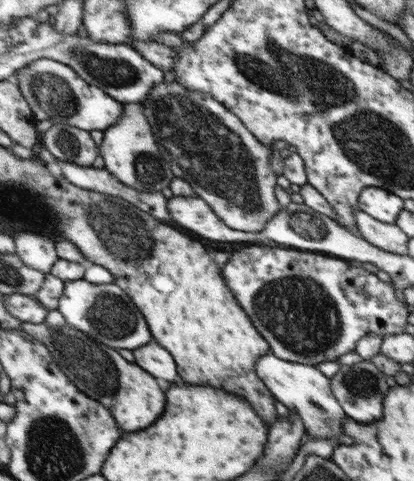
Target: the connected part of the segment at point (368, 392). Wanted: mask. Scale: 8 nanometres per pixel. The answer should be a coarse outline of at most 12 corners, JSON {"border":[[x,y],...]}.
{"border":[[372,362],[340,364],[331,386],[350,418],[382,417],[386,376]]}

